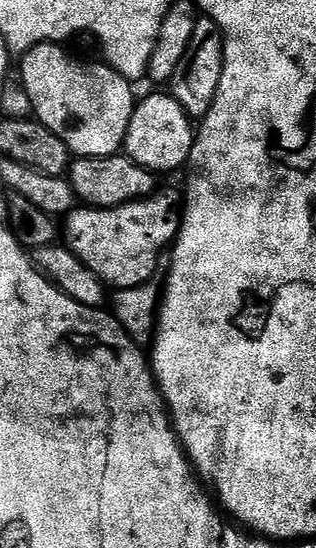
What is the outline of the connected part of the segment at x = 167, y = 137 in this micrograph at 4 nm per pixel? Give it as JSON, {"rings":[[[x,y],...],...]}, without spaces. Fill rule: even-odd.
{"rings":[[[154,90],[151,96],[146,96],[134,105],[132,122],[128,126],[125,155],[135,160],[140,166],[144,166],[149,172],[163,174],[162,172],[174,172],[177,168],[187,167],[192,146],[196,135],[195,121],[176,102],[176,98],[166,90]]]}

